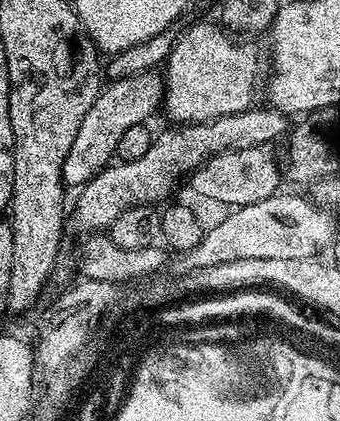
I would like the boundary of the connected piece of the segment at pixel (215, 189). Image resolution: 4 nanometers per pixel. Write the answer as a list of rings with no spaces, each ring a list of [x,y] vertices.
[[[270,146],[256,148],[240,148],[236,152],[224,152],[220,156],[212,156],[189,175],[188,183],[202,198],[210,202],[219,202],[225,208],[237,208],[248,204],[257,204],[260,200],[268,200],[268,196],[279,193],[283,185],[284,174],[280,162],[274,159]]]

